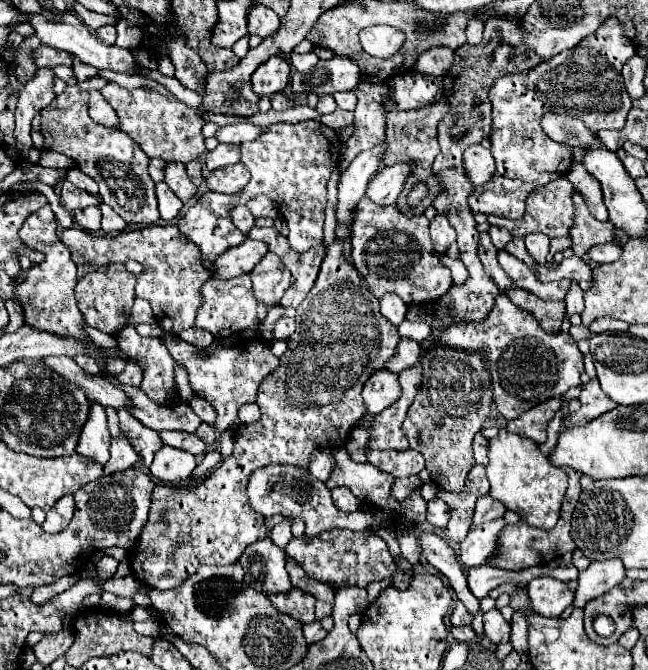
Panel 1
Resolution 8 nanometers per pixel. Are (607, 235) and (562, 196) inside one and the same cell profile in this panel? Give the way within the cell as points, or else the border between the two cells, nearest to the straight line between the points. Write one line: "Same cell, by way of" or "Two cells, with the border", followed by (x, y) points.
Two cells, with the border (570, 237), (570, 230), (573, 229), (575, 213), (577, 213), (577, 205), (575, 205), (573, 199), (575, 191)

